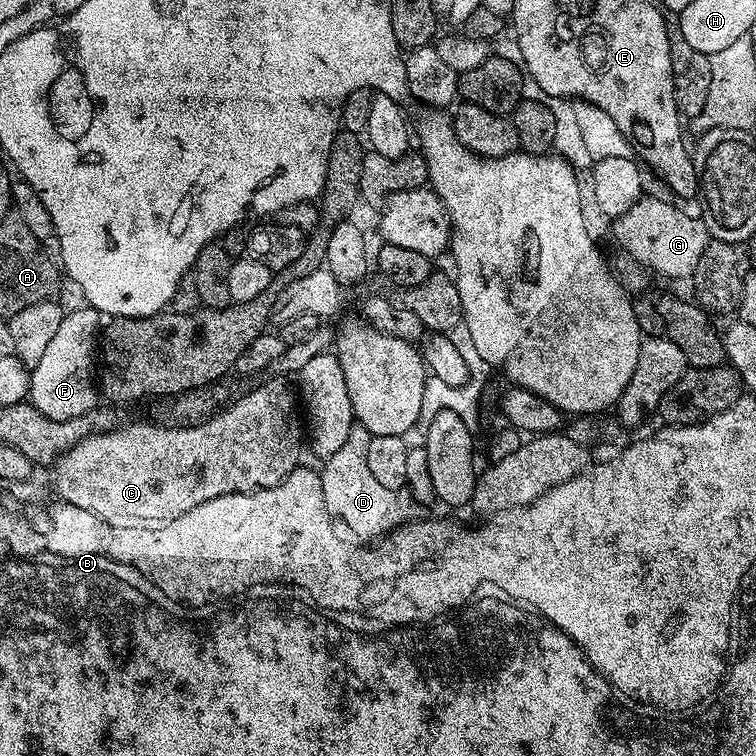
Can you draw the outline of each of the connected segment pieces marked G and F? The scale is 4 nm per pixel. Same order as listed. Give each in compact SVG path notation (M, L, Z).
M642 196L630 210L618 218L622 225L616 242L640 263L670 278L691 277L710 239L708 228L701 217L694 218L660 198Z
M81 306L65 311L58 331L46 346L38 362L30 368L30 403L51 420L69 420L85 416L97 407L98 384L94 379L92 359L98 356L98 337L102 332L102 313L97 308Z

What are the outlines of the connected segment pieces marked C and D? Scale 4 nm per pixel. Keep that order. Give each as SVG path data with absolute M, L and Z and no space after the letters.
M264 380L235 400L236 397L199 424L172 428L163 428L160 424L132 424L129 428L120 426L107 432L93 432L55 461L55 495L68 504L90 510L90 514L106 522L163 522L178 518L186 514L186 510L194 510L194 506L222 494L275 488L301 463L302 420L296 417L298 400L293 385L291 388L284 380Z
M352 427L345 445L323 461L324 468L320 472L322 494L329 512L341 525L344 523L353 528L364 542L375 541L422 516L422 505L413 495L408 499L408 508L404 508L404 490L382 486L382 482L377 482L374 474L370 474L370 466L366 466L366 450L370 450L372 437L365 428Z

